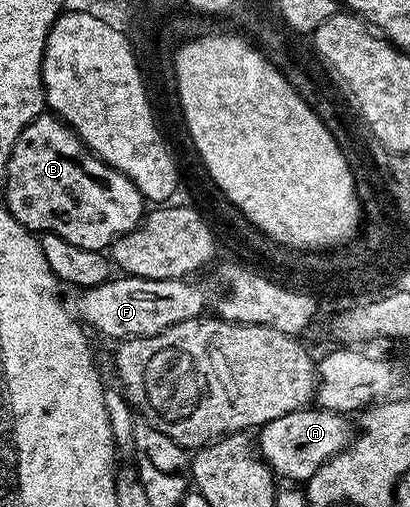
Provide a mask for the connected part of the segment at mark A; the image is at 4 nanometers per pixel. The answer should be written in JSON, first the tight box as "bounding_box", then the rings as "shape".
{"bounding_box":[258,407,354,483],"shape":[[[305,407],[298,411],[290,411],[290,415],[281,415],[278,419],[259,426],[258,452],[268,462],[268,468],[277,478],[285,477],[288,480],[285,482],[288,483],[307,483],[314,475],[314,471],[322,467],[322,463],[326,463],[334,454],[344,450],[348,442],[352,440],[354,429],[348,426],[348,421],[349,418],[343,413],[335,413],[319,407]]]}

